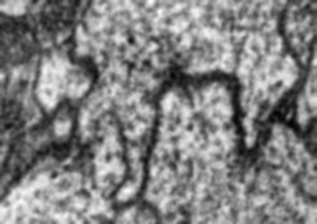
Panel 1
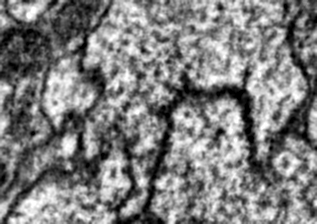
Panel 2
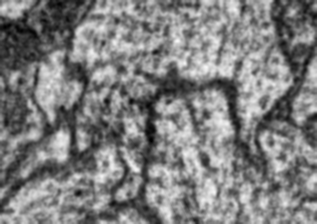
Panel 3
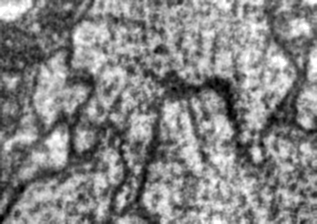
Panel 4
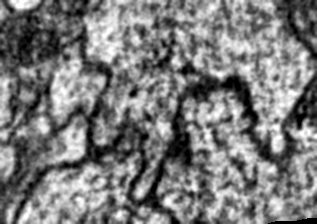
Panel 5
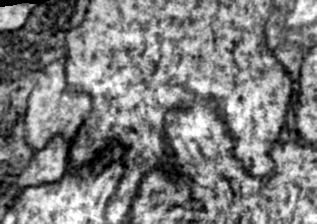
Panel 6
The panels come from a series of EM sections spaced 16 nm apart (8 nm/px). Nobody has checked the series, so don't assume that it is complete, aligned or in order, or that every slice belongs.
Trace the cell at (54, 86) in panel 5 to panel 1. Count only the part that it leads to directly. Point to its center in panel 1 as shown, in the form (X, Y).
(61, 81)

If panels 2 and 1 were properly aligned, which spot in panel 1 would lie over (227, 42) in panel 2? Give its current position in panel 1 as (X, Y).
(219, 30)

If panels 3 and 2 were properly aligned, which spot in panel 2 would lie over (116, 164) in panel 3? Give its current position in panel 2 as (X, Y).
(123, 179)

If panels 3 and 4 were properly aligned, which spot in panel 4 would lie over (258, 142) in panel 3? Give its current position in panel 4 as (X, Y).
(263, 146)

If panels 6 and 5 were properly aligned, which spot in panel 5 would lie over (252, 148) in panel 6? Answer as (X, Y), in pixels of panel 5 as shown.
(269, 126)

